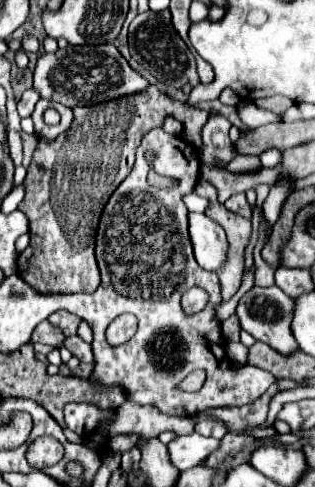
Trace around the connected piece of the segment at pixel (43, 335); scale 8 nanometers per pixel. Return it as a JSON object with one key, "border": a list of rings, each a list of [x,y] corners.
{"border":[[[41,321],[31,337],[31,343],[43,343],[43,345],[51,345],[51,347],[63,347],[65,343],[65,335],[63,331],[59,331],[59,327],[51,325],[49,321]]]}

